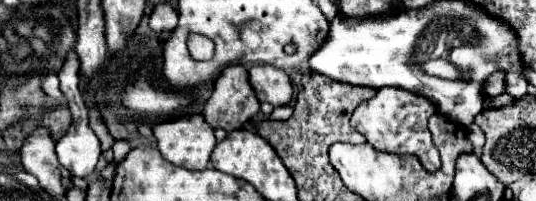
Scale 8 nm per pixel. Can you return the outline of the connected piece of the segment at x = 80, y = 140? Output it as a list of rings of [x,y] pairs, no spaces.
[[[74,50],[66,56],[66,64],[64,64],[62,70],[58,72],[58,78],[60,78],[60,90],[64,92],[69,110],[72,112],[72,124],[70,124],[68,132],[56,142],[56,154],[58,154],[60,164],[62,164],[64,168],[68,168],[74,176],[86,178],[86,176],[90,176],[88,172],[94,172],[102,150],[100,150],[100,140],[98,140],[98,136],[94,134],[94,130],[92,130],[90,124],[88,124],[88,108],[86,108],[86,104],[84,104],[84,100],[82,100],[82,94],[80,94],[78,58],[76,58],[76,52],[74,52]]]

